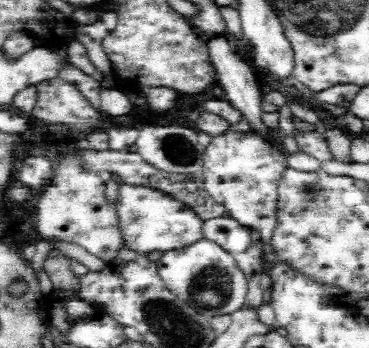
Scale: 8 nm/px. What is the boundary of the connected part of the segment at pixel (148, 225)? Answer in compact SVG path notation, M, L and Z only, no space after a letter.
M120 184L118 200L116 200L116 212L118 212L118 224L122 230L122 238L126 240L128 250L136 252L170 252L192 246L196 240L204 236L202 232L202 220L192 212L192 208L184 206L182 202L172 200L172 196L144 188L144 186L128 186Z

